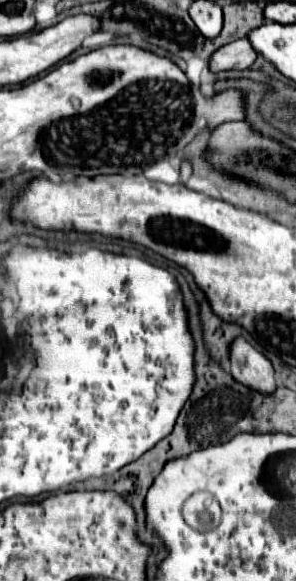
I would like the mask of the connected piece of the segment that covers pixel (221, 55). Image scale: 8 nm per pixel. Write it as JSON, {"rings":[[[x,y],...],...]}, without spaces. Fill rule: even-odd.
{"rings":[[[239,39],[239,41],[233,41],[233,43],[217,49],[215,55],[209,57],[209,69],[213,73],[221,73],[221,71],[229,71],[229,69],[243,71],[243,69],[249,69],[255,59],[257,59],[257,53],[249,45],[249,41]]]}

